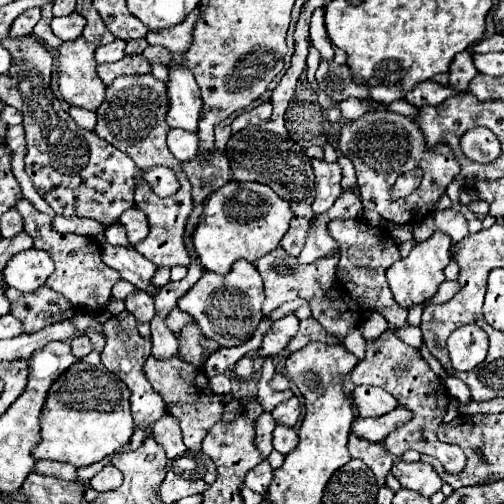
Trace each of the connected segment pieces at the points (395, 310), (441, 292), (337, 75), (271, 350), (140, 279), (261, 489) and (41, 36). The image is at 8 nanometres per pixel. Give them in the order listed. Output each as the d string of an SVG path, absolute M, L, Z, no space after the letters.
M394 304L390 308L378 308L378 312L388 320L388 324L392 328L400 328L406 324L406 316L408 316L408 310L402 308L400 304Z
M442 282L440 286L438 286L438 290L436 290L436 294L430 298L430 300L426 300L424 302L424 306L426 304L442 304L442 302L448 302L452 296L454 296L454 292L458 292L460 290L460 284L458 282Z
M320 60L320 66L316 70L316 82L336 102L350 96L360 98L360 100L368 98L366 84L356 84L352 80L352 72L348 66L338 66L334 62Z
M294 314L276 320L272 328L264 334L262 346L258 348L258 356L268 358L280 354L284 350L284 344L288 344L288 340L296 334L296 328L298 328L298 318Z
M102 244L102 260L110 268L116 268L120 276L128 282L132 282L140 290L148 290L148 294L156 294L158 288L150 286L150 278L156 270L156 266L146 260L136 248L132 246L112 246Z
M262 460L256 468L252 468L246 474L244 486L248 486L250 490L254 490L256 494L262 494L264 496L264 492L268 490L272 478L274 478L274 468L268 464L268 460Z
M48 4L48 8L46 10L42 10L42 18L38 20L38 24L34 26L34 36L38 38L38 40L42 40L44 44L48 44L50 48L54 48L54 50L58 50L60 46L62 46L62 42L52 34L52 30L50 30L50 20L52 20L52 10L50 10L52 6Z

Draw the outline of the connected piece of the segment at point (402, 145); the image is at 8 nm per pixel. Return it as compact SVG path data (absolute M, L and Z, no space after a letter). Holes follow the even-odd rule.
M368 112L358 120L346 122L340 130L338 148L344 156L352 160L356 168L364 208L374 210L382 218L392 220L396 224L408 224L408 222L412 224L430 214L434 210L436 200L446 192L446 186L458 174L458 164L448 146L440 144L428 150L424 144L424 136L414 124L414 120L394 112ZM416 166L424 170L422 186L418 186L410 196L394 200L390 192L396 178Z

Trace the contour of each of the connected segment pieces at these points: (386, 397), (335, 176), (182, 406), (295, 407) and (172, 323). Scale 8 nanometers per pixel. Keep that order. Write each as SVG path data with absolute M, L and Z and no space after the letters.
M356 386L352 392L352 402L362 418L376 418L398 406L396 398L376 386Z
M312 158L312 168L316 174L316 200L312 208L316 214L322 214L334 204L334 200L342 192L342 186L340 186L342 170L336 162L326 162L316 158Z
M178 354L172 356L172 360L148 358L146 366L144 366L144 372L146 372L152 388L164 398L166 410L180 420L184 444L186 444L188 450L200 450L204 436L222 418L222 412L224 412L222 396L212 392L212 388L208 384L208 378L206 378L206 374L202 370L204 368L184 364L178 358Z
M292 396L290 400L278 404L272 410L272 416L276 420L276 424L284 424L284 426L296 426L298 418L300 418L300 400L298 396Z
M174 306L172 312L168 314L168 328L170 328L174 334L178 334L180 328L182 328L186 322L190 322L190 320L192 320L192 318L190 318L186 312L182 312L178 306Z

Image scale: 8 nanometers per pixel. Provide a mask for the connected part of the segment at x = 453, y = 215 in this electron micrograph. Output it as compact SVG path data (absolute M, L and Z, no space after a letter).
M452 208L442 210L442 214L444 214L444 218L440 220L442 228L438 230L450 234L453 242L460 242L464 236L468 236L468 220L462 214L458 214L456 210L452 212Z

